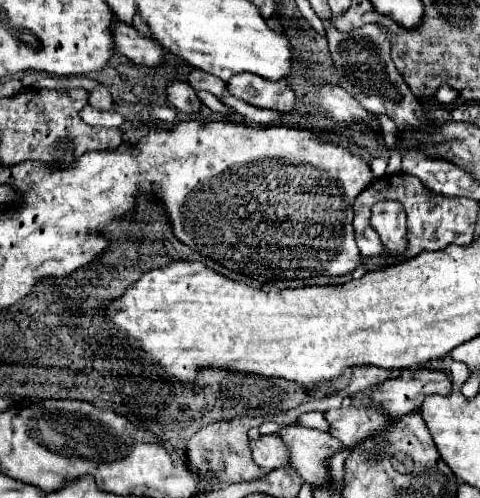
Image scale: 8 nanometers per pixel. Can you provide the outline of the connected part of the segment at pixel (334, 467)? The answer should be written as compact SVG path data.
M351 449L339 451L337 455L333 455L333 457L329 459L329 465L331 465L331 477L333 477L333 481L341 481L341 477L343 477L343 473L341 473L341 467L345 465L345 459L347 459L349 451L351 451Z

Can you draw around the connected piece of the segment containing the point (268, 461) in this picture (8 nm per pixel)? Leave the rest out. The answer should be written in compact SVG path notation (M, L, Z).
M277 433L261 435L255 441L249 439L249 445L253 451L253 461L259 467L271 471L289 465L289 449L285 449L285 443L281 441L281 437L277 437Z

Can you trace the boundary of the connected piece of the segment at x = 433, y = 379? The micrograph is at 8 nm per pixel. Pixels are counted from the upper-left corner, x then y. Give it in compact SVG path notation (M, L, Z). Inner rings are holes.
M415 369L409 371L409 377L389 379L375 387L373 403L377 403L379 411L391 417L403 417L413 409L419 409L427 395L449 395L451 381L441 371Z

